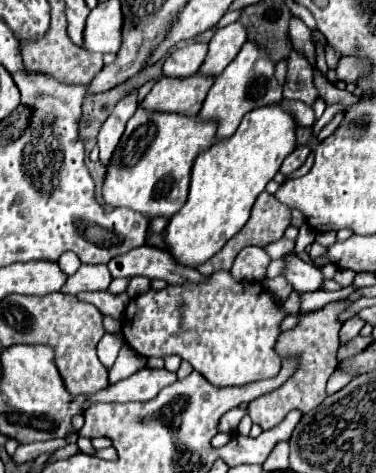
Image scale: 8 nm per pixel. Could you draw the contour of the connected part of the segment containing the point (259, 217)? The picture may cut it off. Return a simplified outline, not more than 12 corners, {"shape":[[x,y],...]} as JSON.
{"shape":[[264,192],[248,226],[214,254],[200,274],[230,270],[246,246],[266,248],[284,236],[290,208]]}

